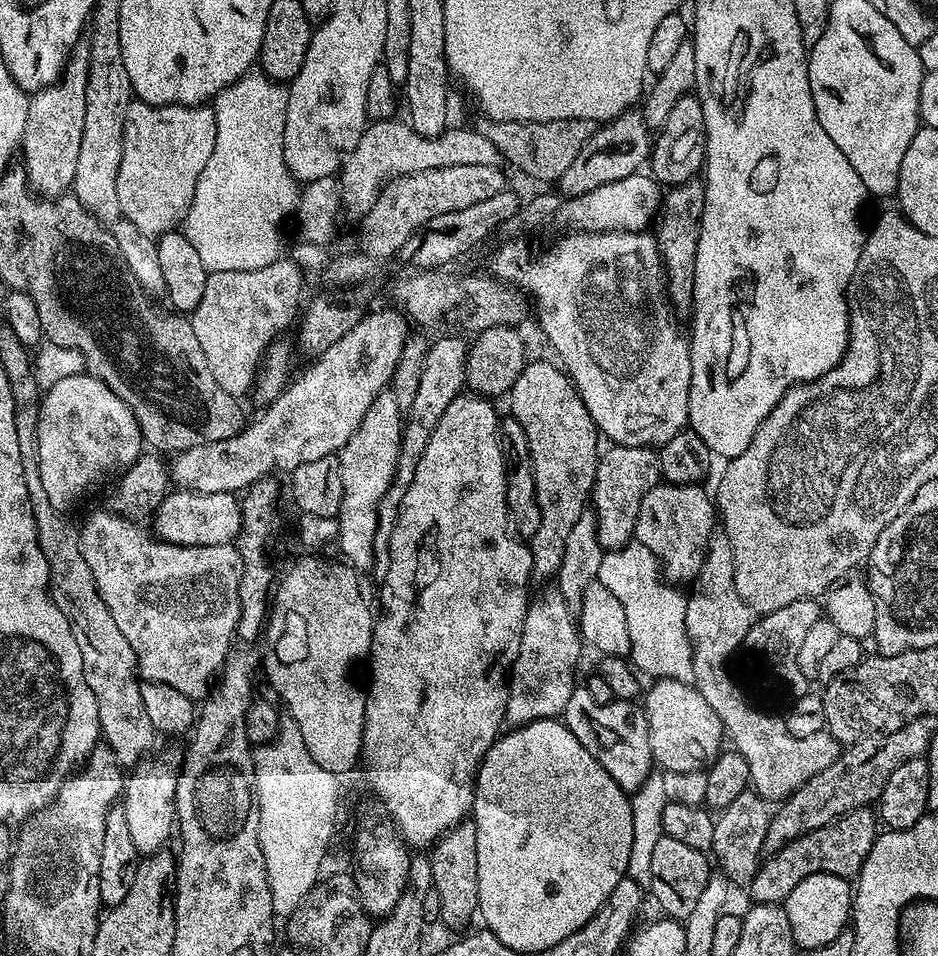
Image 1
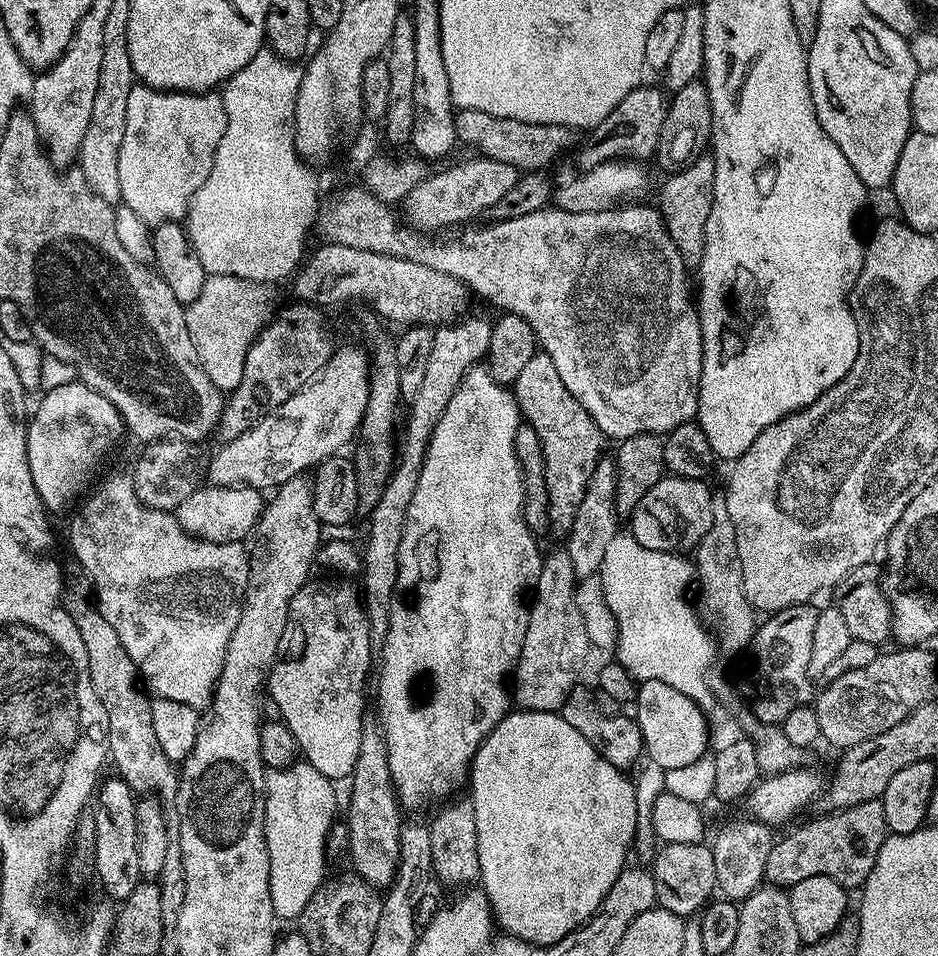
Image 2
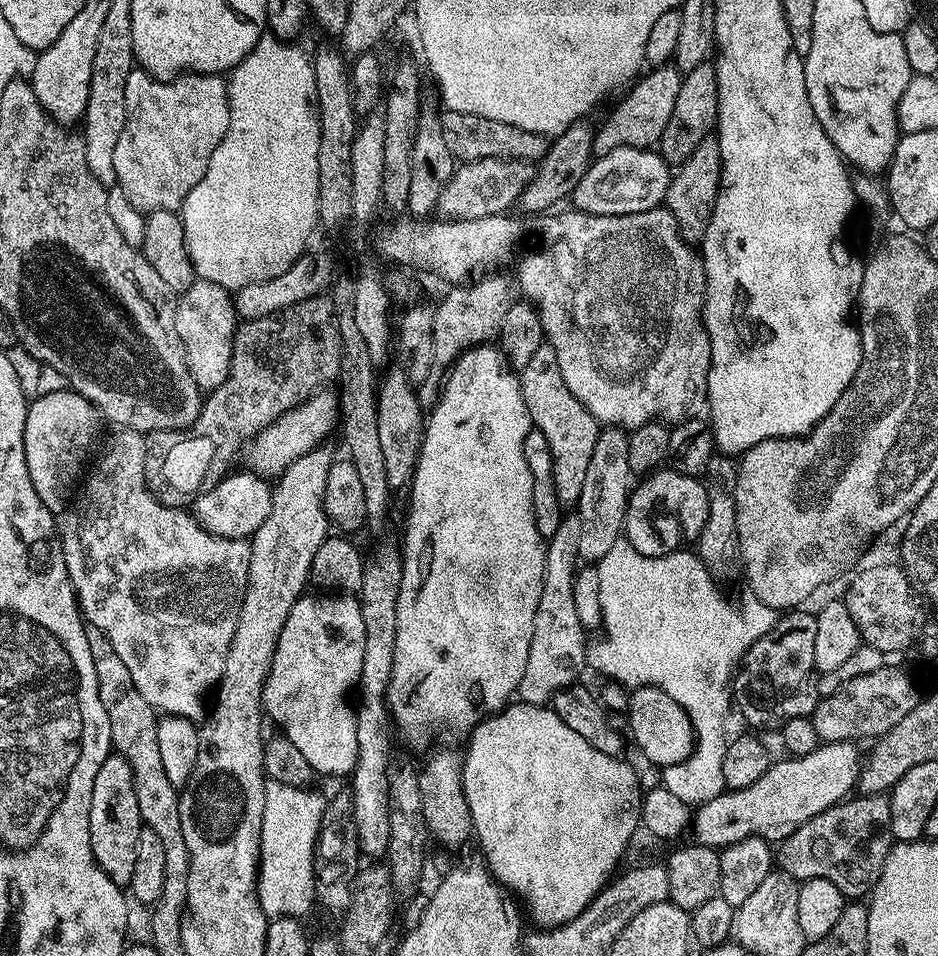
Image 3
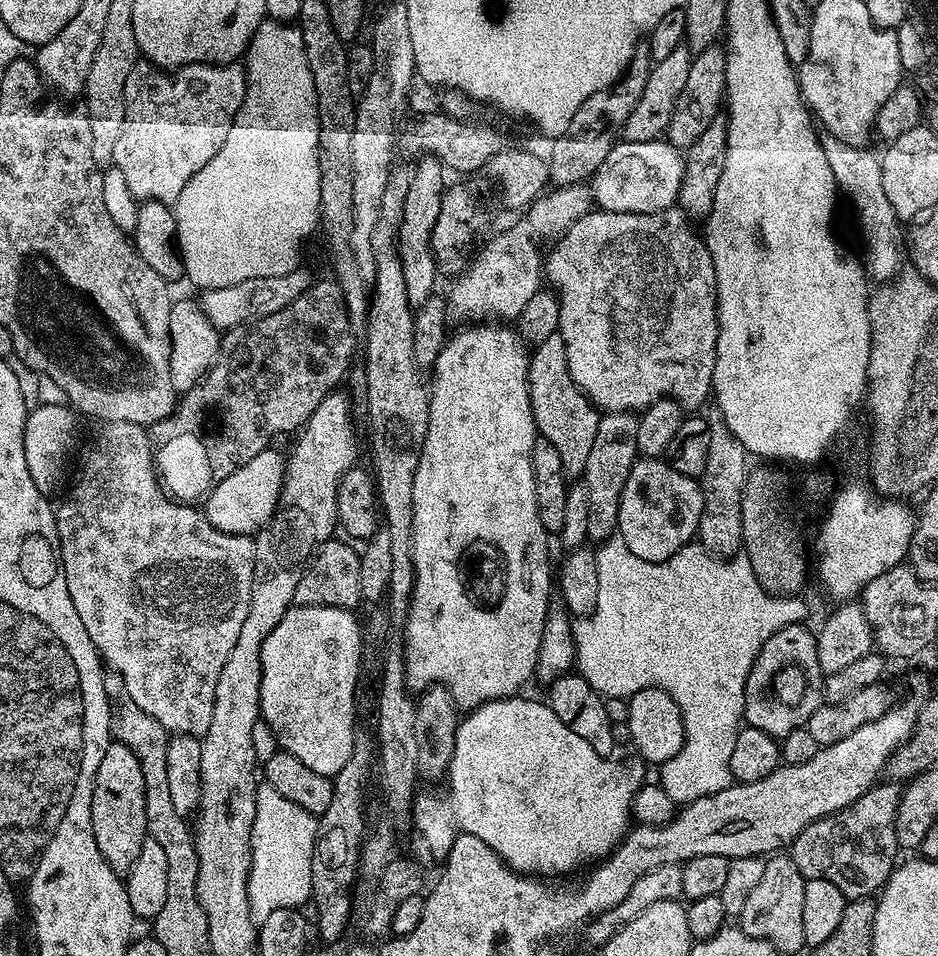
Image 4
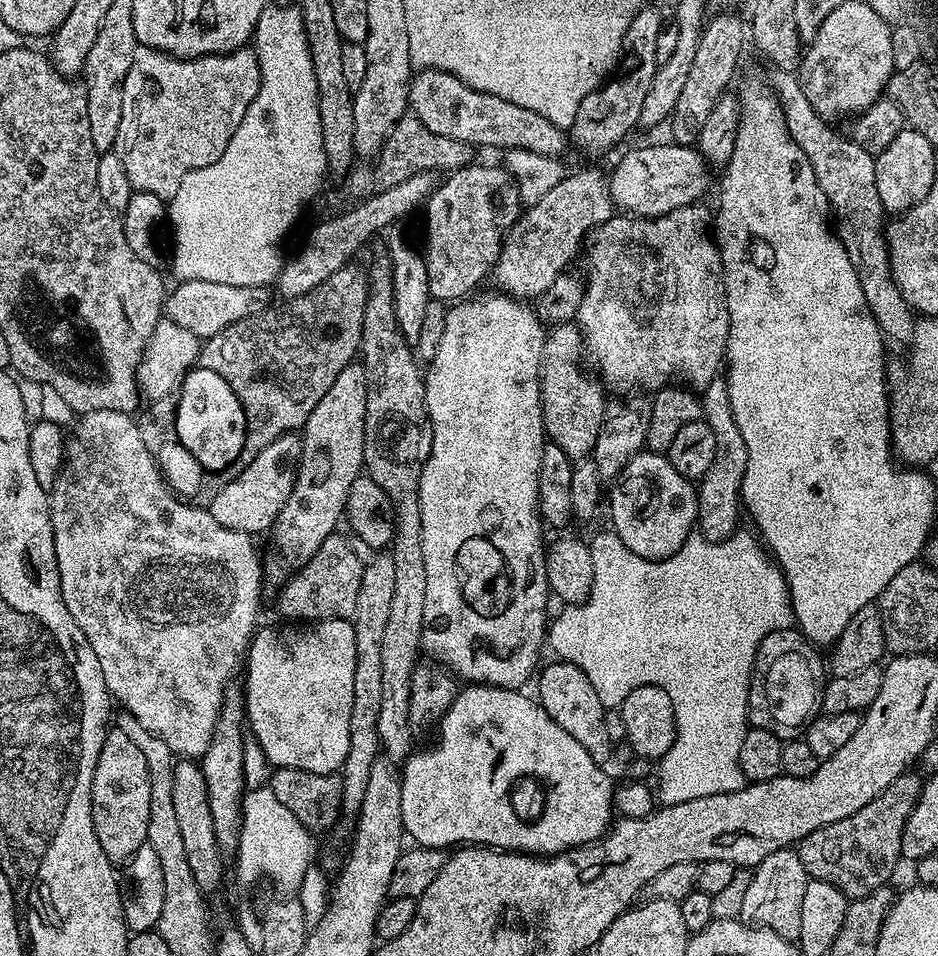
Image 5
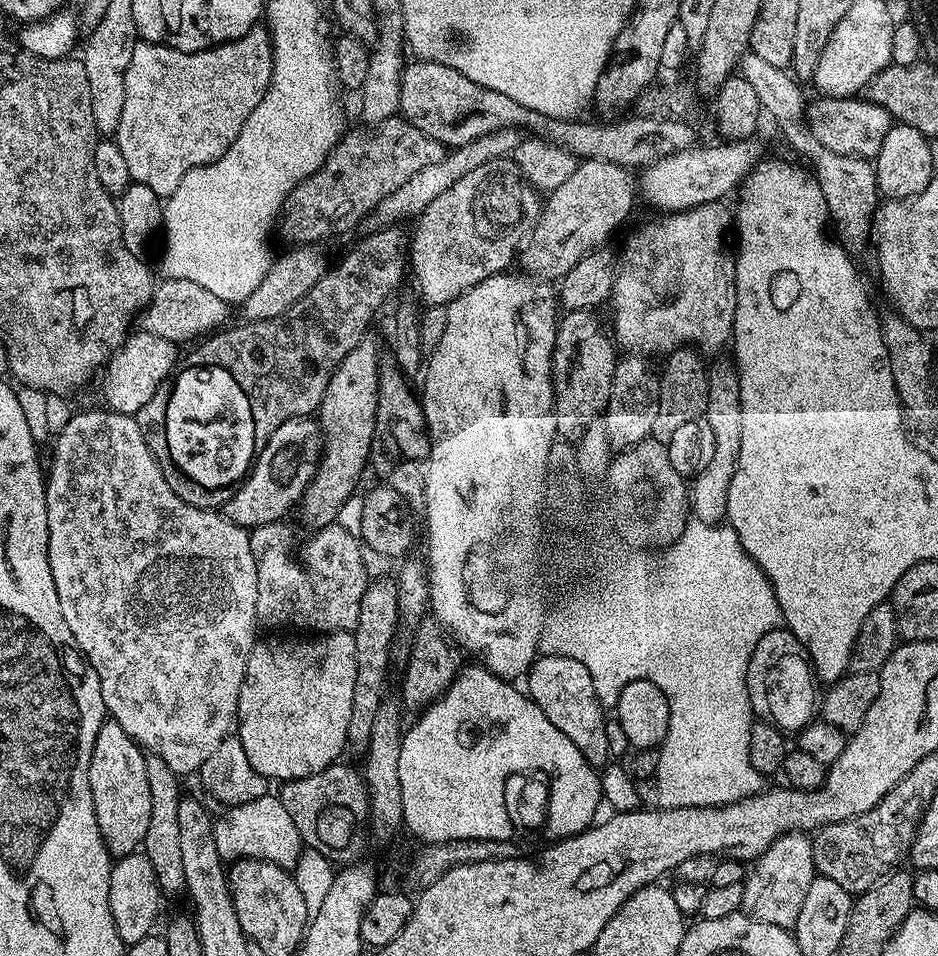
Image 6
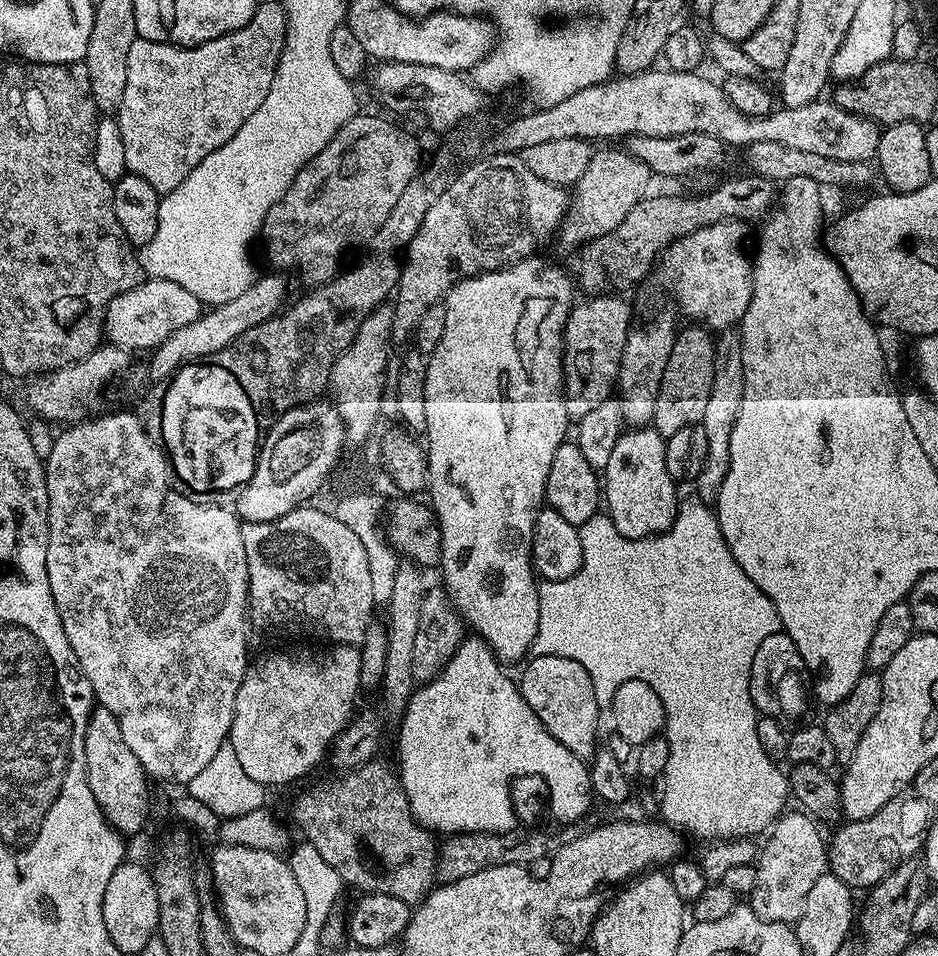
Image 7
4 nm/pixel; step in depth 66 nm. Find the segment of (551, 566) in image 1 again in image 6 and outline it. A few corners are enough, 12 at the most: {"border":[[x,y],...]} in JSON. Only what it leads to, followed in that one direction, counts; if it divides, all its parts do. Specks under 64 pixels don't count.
{"border":[[592,310],[556,325],[557,437],[580,440],[610,398],[618,348]]}

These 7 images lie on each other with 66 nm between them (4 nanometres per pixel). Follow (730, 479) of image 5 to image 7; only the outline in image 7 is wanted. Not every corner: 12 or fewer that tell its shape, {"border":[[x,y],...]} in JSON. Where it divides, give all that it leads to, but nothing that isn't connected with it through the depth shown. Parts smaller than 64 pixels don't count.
{"border":[[739,331],[715,337],[714,386],[702,421],[705,502],[730,466],[730,436],[744,393]]}

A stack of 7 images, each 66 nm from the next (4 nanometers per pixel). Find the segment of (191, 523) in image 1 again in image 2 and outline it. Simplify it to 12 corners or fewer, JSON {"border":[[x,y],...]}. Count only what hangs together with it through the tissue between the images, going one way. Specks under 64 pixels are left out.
{"border":[[197,487],[175,510],[199,540],[238,544],[266,503],[259,488]]}

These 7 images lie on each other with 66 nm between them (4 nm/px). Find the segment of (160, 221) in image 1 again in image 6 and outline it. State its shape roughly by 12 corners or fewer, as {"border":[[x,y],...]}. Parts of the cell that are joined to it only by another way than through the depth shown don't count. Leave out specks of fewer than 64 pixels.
{"border":[[267,27],[201,52],[137,42],[114,133],[167,198],[270,86]]}

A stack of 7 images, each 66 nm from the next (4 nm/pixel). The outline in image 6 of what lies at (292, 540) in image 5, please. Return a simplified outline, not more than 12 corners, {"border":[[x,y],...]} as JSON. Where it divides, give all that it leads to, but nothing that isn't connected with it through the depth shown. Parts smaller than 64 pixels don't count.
{"border":[[365,334],[318,409],[320,462],[298,505],[337,523],[369,467],[381,363]]}

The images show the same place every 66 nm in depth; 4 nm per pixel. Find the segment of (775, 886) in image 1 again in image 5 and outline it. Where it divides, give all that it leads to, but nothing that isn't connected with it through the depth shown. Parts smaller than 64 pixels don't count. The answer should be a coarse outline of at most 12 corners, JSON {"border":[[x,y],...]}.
{"border":[[922,780],[799,841],[811,879],[849,898],[889,883]]}

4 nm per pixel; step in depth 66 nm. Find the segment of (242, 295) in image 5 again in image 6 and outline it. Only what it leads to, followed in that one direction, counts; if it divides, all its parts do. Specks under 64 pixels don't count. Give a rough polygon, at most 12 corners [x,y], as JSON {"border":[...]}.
{"border":[[164,278],[142,328],[173,342],[229,323],[227,301]]}

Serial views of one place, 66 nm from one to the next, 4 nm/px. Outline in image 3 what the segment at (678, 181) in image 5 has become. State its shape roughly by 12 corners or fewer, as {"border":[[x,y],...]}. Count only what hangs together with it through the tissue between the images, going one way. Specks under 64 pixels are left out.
{"border":[[653,149],[597,157],[570,195],[590,216],[661,207],[671,167]]}

